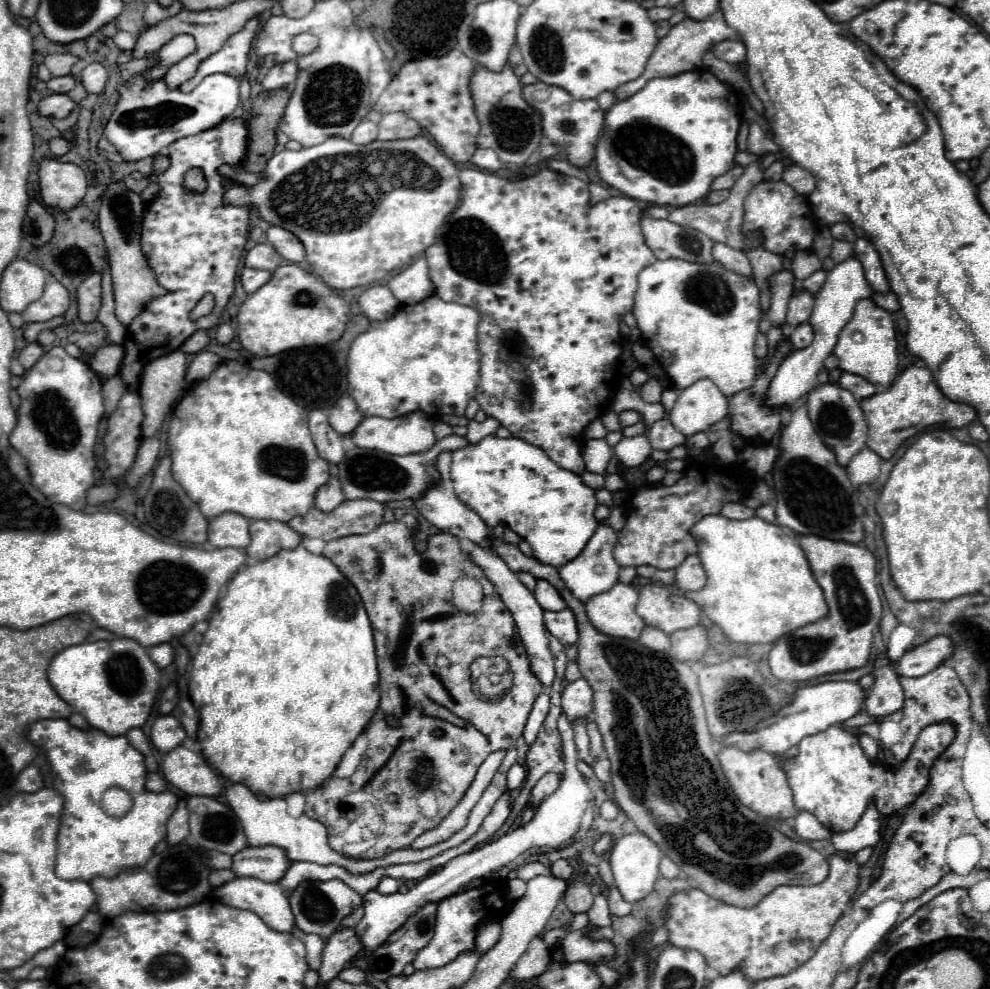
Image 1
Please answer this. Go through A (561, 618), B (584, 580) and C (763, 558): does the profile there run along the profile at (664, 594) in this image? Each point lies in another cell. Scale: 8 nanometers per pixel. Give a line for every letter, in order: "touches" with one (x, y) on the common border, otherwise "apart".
A: apart
B: apart
C: touches (694, 601)

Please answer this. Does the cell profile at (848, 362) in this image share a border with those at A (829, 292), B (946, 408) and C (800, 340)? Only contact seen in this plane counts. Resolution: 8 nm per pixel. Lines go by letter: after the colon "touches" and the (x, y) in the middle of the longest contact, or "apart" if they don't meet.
A: touches (848, 321)
B: touches (893, 382)
C: apart

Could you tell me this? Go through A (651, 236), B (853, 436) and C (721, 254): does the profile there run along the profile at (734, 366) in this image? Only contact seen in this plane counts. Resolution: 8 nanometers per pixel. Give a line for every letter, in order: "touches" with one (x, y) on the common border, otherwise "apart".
A: touches (686, 260)
B: apart
C: touches (731, 270)

